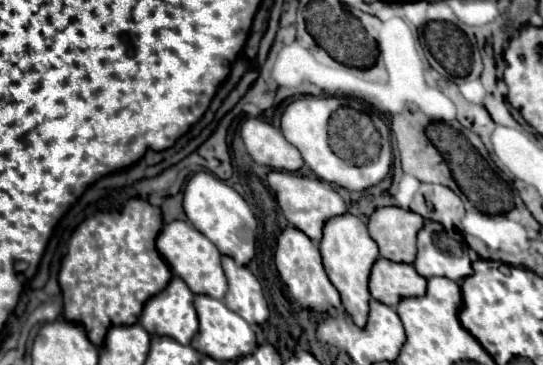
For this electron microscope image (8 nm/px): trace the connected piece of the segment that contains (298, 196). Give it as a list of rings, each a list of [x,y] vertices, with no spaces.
[[[269,172],[267,176],[269,188],[277,198],[277,204],[283,212],[283,216],[289,220],[291,226],[295,226],[297,230],[305,232],[313,244],[319,244],[323,238],[323,226],[329,218],[347,214],[347,204],[345,200],[331,188],[329,182],[317,180],[317,178],[309,178],[309,176],[299,176],[293,172]]]

